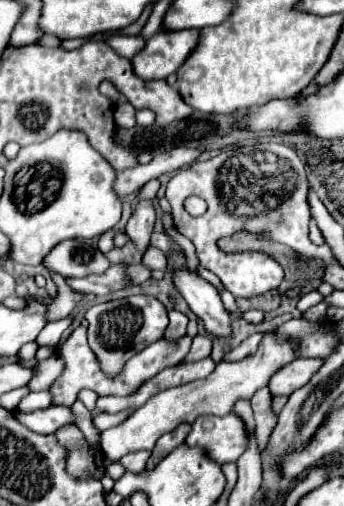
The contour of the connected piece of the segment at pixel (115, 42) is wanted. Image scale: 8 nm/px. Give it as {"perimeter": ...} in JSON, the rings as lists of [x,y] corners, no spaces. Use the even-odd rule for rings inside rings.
{"perimeter":[[[111,36],[105,40],[107,46],[111,46],[119,56],[125,56],[125,58],[133,58],[133,52],[135,50],[141,50],[141,46],[145,44],[143,38],[135,40],[135,36]]]}

